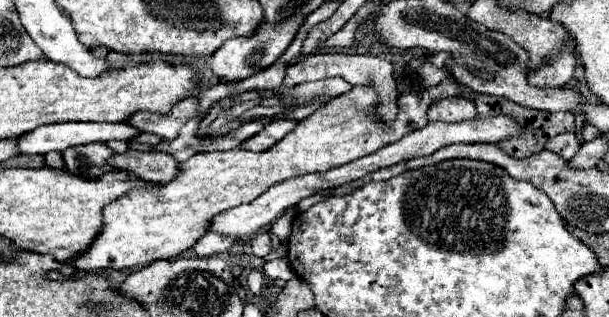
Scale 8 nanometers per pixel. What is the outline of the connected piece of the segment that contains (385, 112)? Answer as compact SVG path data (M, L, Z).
M319 52L319 54L309 54L309 58L299 60L299 64L297 62L291 64L287 68L285 86L295 86L301 82L309 82L309 80L323 80L329 76L343 76L353 86L371 84L377 88L377 94L381 98L381 106L377 106L377 114L381 116L381 120L389 122L397 114L397 96L399 96L391 72L393 72L393 64L389 60L381 60L377 56L359 56L359 54L347 54L347 52Z

